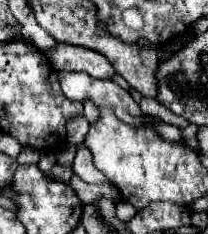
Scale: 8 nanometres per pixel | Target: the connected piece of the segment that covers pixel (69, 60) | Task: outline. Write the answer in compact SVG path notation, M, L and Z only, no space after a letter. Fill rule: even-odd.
M57 44L57 48L45 52L47 60L51 62L53 70L73 70L73 72L87 72L93 78L111 78L115 70L107 58L95 50L73 46L73 44Z

